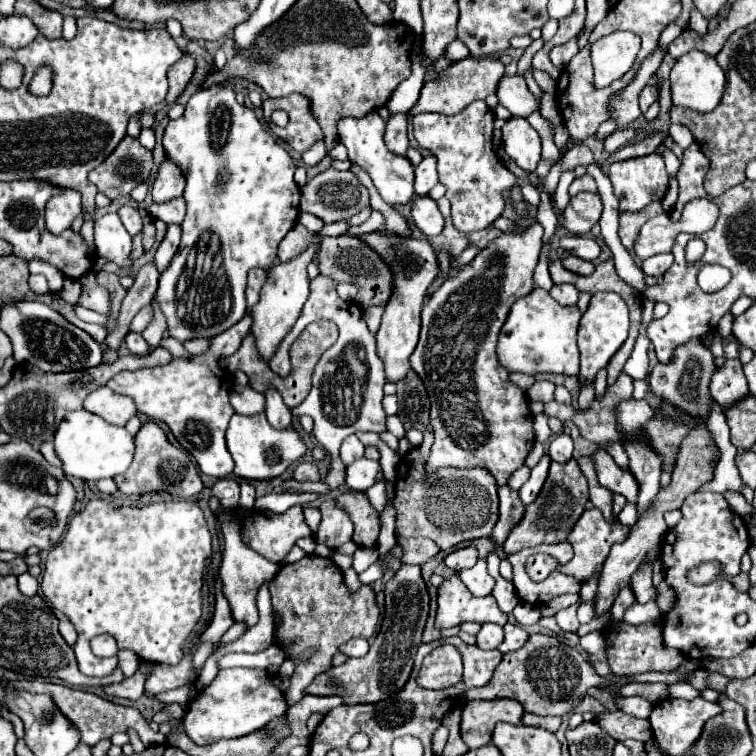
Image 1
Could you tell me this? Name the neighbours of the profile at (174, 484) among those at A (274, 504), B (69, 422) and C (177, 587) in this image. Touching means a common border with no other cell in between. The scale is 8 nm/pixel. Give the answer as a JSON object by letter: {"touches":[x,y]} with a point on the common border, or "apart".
{"A":"apart","B":{"touches":[132,459]},"C":{"touches":[180,499]}}

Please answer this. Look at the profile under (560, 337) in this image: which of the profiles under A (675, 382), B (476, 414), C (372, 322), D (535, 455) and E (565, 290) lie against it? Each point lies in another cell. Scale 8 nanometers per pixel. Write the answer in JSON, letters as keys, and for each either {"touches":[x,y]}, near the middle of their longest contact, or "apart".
{"A":"apart","B":{"touches":[502,327]},"C":"apart","D":"apart","E":{"touches":[559,302]}}

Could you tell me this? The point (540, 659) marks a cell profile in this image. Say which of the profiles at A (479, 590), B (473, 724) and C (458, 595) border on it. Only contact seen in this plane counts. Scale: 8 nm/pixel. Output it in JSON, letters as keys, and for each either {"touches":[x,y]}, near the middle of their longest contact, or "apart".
{"A":"apart","B":{"touches":[499,698]},"C":"apart"}

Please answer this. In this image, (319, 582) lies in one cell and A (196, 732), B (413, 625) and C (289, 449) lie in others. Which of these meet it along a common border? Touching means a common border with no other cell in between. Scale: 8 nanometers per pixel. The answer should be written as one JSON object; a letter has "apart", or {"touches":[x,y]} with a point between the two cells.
{"A":{"touches":[285,699]},"B":{"touches":[314,677]},"C":"apart"}

